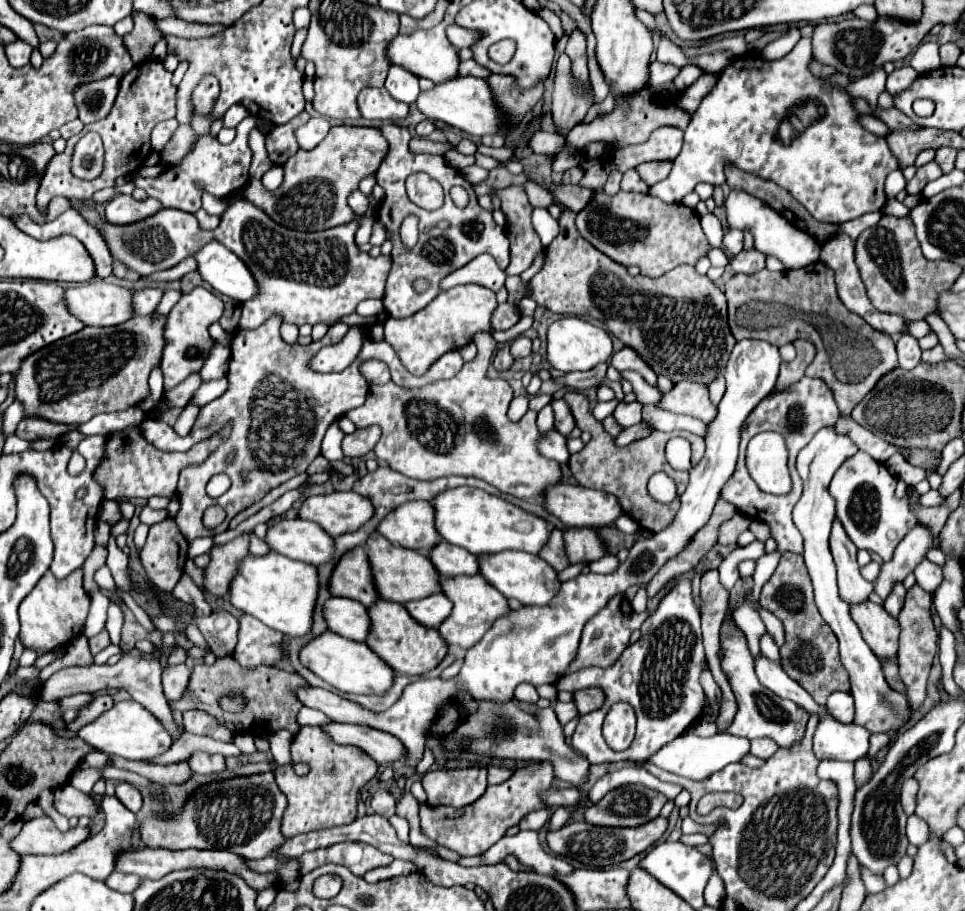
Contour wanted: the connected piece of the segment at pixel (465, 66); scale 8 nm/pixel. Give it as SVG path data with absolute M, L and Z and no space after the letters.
M464 60L460 64L460 76L480 76L480 78L488 78L492 72L488 68L484 68L482 64L478 64L476 60Z

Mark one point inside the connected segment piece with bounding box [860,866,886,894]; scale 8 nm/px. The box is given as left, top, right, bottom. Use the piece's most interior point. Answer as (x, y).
(873, 884)

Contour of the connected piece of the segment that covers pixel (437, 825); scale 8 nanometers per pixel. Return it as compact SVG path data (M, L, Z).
M528 764L528 768L518 768L510 780L498 786L488 786L476 802L464 808L432 806L428 802L420 802L422 834L444 848L458 852L460 856L478 856L480 852L486 852L492 844L496 844L496 840L504 836L506 828L516 826L520 822L520 816L546 808L542 794L552 786L552 780L552 764Z

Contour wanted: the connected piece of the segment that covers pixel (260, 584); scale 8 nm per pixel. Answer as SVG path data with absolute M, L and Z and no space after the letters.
M270 552L266 556L248 556L242 560L236 578L230 584L230 602L264 622L268 628L278 630L286 636L306 636L312 632L312 616L320 592L318 568L300 560L286 558Z

